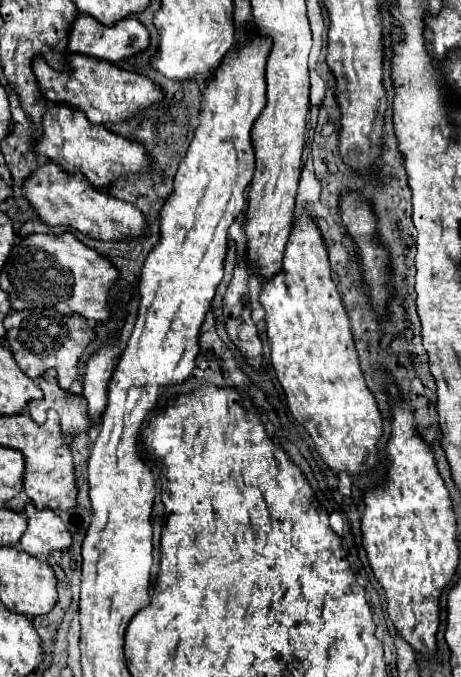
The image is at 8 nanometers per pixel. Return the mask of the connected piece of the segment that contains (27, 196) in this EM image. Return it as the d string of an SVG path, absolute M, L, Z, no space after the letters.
M58 164L38 166L20 188L22 198L38 212L38 218L48 226L70 226L96 240L124 240L144 234L144 216L128 202L116 200L98 192L82 174L66 174Z

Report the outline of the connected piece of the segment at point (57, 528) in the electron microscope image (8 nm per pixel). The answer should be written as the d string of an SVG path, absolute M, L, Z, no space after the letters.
M26 504L26 532L20 538L24 552L32 556L48 556L52 550L68 550L72 546L72 534L64 522L52 510L36 510Z

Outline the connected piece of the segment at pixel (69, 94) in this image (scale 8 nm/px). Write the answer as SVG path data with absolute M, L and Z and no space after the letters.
M68 54L66 64L68 70L60 72L50 68L44 58L34 58L32 62L36 80L40 84L40 94L48 102L70 102L70 106L80 108L92 124L106 124L106 122L120 122L134 116L138 110L162 100L160 88L134 72L126 72L116 68L110 62L82 56L82 54Z

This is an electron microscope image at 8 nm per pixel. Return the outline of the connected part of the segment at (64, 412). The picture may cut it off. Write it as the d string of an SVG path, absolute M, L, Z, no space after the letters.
M38 378L38 386L44 392L42 400L34 400L34 406L46 406L46 410L54 408L60 416L60 428L64 434L74 436L78 432L86 432L90 428L88 422L88 414L86 414L86 400L82 396L70 394L62 388L58 388L58 384L48 382L46 378Z

